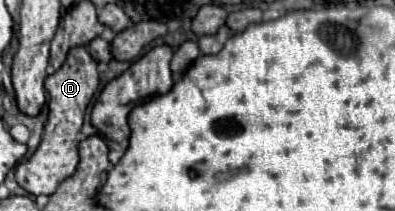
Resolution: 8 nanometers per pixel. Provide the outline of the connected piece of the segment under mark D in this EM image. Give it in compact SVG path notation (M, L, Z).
M86 47L70 49L66 63L46 79L46 91L50 95L48 121L44 127L42 143L36 153L16 167L16 181L30 195L52 195L58 185L70 177L78 167L78 133L82 129L84 111L100 85L100 73L96 61L90 57Z

